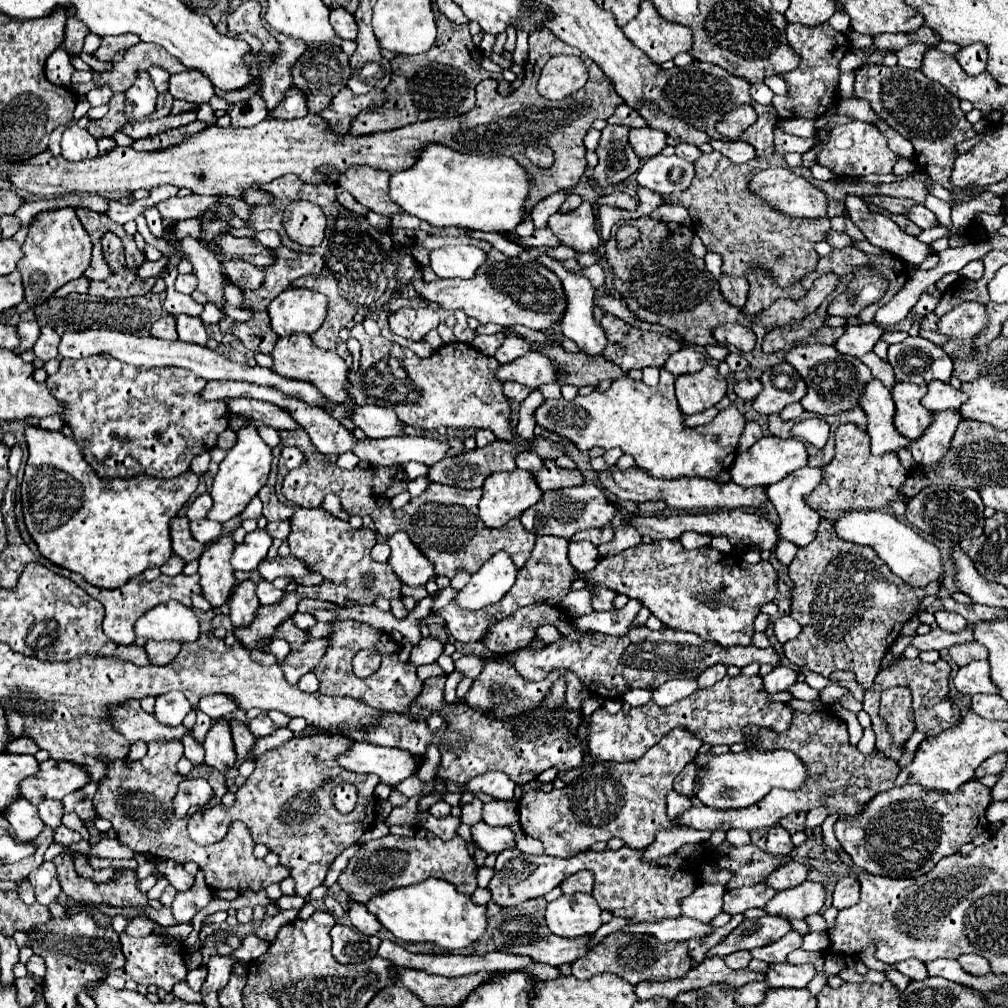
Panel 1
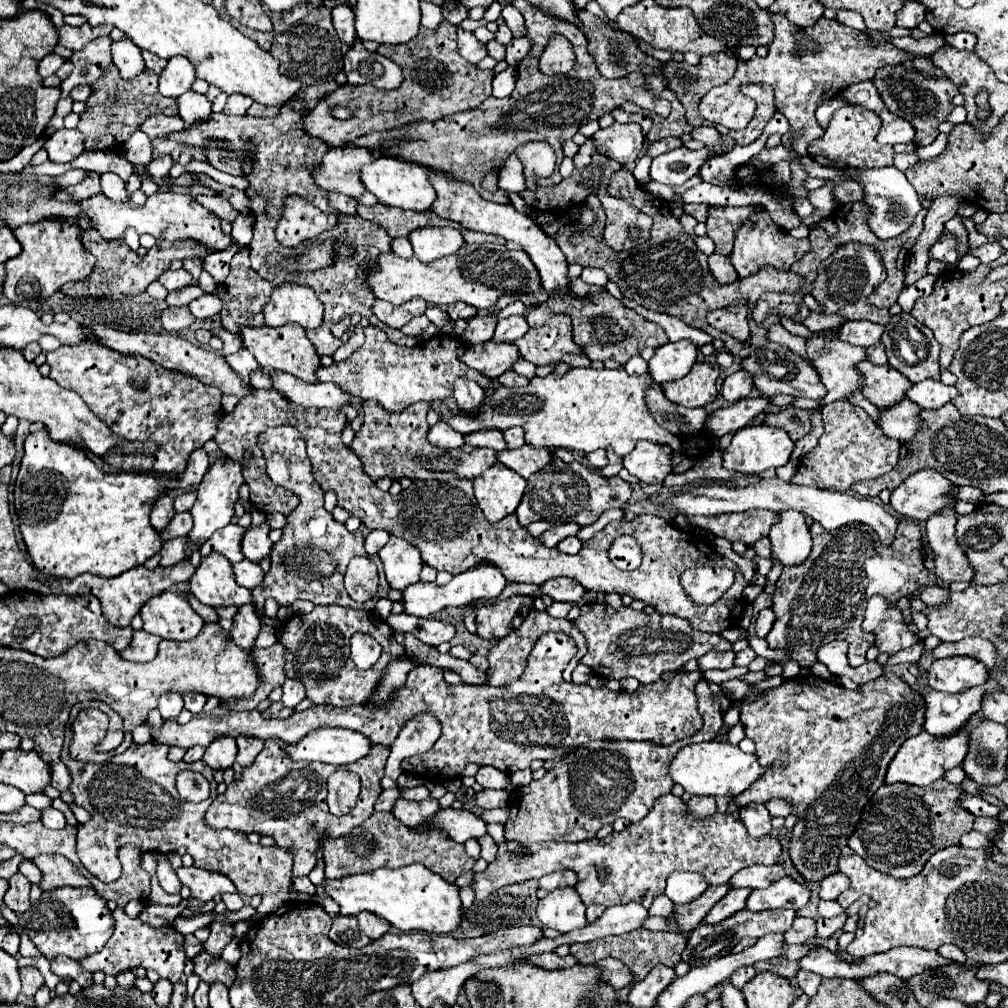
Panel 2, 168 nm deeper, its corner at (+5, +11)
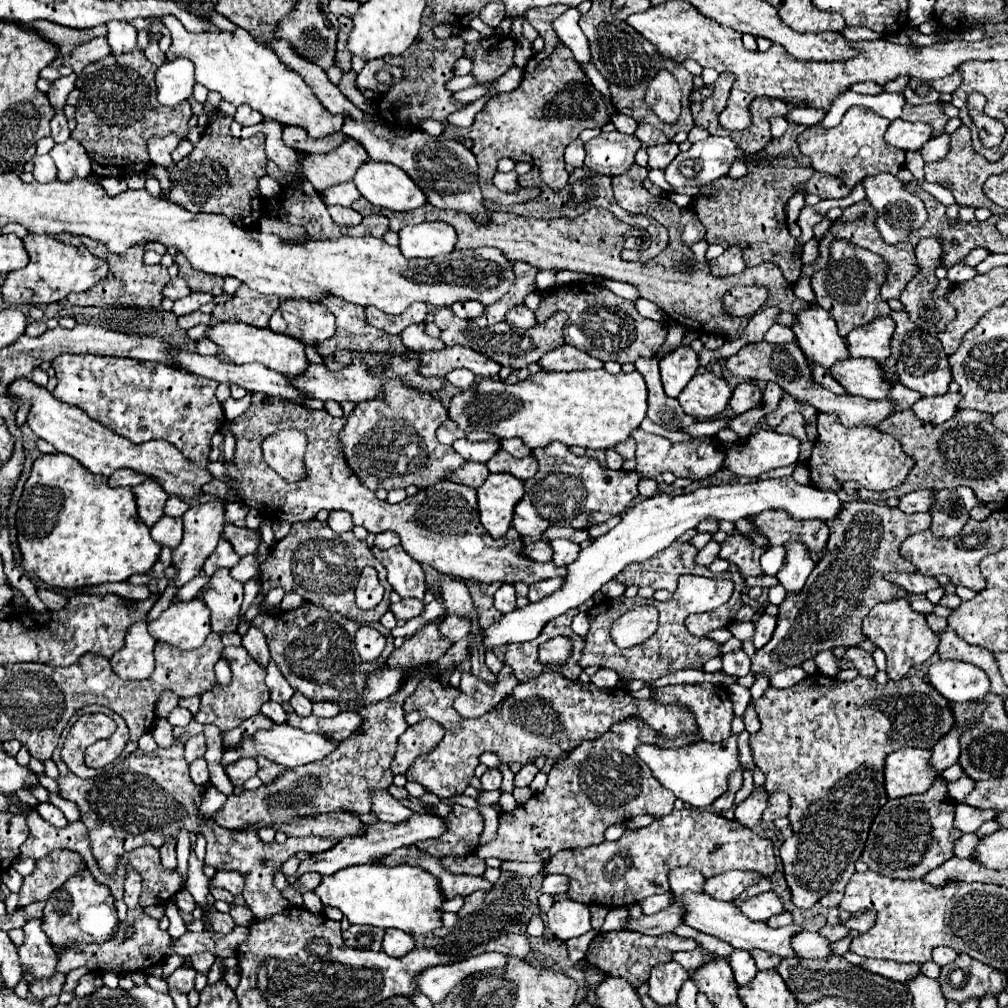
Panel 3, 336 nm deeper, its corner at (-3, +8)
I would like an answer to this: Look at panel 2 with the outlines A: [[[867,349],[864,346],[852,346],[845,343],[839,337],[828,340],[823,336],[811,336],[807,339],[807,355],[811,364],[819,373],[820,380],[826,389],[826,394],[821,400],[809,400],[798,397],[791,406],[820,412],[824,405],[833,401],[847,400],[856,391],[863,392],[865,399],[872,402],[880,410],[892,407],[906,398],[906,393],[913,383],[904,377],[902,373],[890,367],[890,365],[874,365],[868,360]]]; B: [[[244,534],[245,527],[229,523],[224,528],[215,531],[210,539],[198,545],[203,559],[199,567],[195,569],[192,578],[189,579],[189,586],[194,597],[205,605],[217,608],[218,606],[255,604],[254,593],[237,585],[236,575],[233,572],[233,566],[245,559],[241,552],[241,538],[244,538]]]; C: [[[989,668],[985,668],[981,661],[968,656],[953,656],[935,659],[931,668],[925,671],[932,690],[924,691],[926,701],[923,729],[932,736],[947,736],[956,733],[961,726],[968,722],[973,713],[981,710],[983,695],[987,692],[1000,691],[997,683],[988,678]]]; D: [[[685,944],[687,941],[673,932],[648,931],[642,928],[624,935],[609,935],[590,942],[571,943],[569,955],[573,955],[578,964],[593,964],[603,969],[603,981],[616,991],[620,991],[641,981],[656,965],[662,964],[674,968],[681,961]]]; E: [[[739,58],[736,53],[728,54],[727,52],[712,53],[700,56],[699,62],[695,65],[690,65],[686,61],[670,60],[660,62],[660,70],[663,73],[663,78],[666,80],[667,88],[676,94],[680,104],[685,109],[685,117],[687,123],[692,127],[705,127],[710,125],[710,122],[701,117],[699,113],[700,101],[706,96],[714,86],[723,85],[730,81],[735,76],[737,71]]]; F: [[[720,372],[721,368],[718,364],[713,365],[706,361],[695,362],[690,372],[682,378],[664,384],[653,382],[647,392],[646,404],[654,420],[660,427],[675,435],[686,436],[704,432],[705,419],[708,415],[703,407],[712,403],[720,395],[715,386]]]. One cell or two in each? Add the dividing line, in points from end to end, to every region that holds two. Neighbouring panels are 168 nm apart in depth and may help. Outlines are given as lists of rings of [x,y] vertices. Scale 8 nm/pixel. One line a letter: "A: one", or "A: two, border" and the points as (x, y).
A: two, border (867, 360), (863, 360), (856, 367), (862, 375), (863, 391)
B: two, border (203, 558), (211, 551), (217, 551), (225, 556), (232, 566)
C: two, border (989, 678), (981, 684), (964, 688), (957, 692), (932, 690)
D: two, border (592, 963), (607, 957), (621, 960), (631, 970), (635, 981)
E: one
F: two, border (661, 384), (660, 389), (662, 393), (672, 402), (685, 407), (702, 407)

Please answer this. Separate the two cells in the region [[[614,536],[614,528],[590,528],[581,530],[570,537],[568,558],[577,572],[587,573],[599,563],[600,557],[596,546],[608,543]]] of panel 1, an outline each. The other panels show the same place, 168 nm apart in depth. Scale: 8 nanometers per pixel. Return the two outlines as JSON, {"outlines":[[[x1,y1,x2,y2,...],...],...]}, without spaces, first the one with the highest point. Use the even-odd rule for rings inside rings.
{"outlines":[[[604,526,604,528,590,528,588,530,581,530,576,532,570,537,569,542,587,541,594,546,600,546,600,544,608,543,614,536,614,528,611,526]],[[587,541,569,542,568,558,573,569,582,573,593,570,600,560,597,548]]]}

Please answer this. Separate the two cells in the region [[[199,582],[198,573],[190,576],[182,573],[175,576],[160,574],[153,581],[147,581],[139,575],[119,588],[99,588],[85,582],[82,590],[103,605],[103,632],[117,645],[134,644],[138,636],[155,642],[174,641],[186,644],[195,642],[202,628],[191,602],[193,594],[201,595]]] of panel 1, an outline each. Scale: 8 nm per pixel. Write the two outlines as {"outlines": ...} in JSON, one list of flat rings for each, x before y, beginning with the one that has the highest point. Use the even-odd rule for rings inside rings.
{"outlines":[[[198,573,186,576,185,574,179,574,175,576,168,576,160,574,156,580,147,581,142,575,132,578,119,588,106,589,93,586,88,582,83,584,83,589,91,598,95,598,103,605,105,616,102,623,103,632,111,639,112,642,116,642,117,645,130,645,135,643,137,635,135,633,134,625,139,617,143,616,145,612,155,608,160,604,166,604,166,602,176,601,181,602,185,607,192,608,192,595,200,594,200,577]],[[176,601,155,606,139,617,134,625,137,637,180,644,195,642,201,628,195,611]]]}

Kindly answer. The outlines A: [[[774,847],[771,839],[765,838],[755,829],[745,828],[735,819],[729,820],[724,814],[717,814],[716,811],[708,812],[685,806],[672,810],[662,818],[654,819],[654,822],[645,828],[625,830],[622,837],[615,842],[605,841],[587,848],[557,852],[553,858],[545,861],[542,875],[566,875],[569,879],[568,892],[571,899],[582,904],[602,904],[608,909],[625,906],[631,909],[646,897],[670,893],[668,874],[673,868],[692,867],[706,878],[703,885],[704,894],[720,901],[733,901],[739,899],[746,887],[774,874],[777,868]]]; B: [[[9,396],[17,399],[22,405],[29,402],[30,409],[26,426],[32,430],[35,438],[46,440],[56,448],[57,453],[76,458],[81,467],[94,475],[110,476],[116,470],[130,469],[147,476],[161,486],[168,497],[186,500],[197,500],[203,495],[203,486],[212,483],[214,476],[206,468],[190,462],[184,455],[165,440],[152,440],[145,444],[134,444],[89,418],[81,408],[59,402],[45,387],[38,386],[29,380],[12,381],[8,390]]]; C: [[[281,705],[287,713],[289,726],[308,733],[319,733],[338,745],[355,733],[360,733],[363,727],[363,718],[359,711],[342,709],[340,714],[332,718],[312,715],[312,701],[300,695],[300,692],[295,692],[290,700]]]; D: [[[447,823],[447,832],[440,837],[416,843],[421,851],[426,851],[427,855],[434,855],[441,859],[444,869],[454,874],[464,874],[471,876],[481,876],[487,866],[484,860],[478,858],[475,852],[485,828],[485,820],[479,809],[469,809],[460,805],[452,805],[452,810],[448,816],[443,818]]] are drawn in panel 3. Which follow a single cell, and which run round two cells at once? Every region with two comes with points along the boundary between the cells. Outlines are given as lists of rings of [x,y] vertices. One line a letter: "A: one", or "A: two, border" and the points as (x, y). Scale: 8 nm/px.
A: two, border (762, 877), (753, 871), (732, 869), (706, 879)
B: one
C: two, border (288, 701), (291, 709), (296, 714), (301, 716), (311, 715)
D: two, border (474, 854), (447, 855), (441, 859)

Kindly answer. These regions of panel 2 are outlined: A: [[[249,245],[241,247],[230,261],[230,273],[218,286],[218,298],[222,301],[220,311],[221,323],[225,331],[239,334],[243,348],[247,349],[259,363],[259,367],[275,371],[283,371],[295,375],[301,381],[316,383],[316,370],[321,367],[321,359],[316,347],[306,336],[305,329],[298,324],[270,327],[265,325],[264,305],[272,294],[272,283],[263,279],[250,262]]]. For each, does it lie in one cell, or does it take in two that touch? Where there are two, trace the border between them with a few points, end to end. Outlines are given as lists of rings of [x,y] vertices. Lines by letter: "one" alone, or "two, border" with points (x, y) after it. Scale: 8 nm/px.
A: two, border (264, 325), (246, 326), (239, 334)

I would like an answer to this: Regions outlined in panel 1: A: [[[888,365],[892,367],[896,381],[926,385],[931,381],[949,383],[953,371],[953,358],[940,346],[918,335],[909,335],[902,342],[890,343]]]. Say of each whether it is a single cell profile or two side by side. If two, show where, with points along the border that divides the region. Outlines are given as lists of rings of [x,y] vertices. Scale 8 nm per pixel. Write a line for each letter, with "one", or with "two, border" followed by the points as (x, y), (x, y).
A: one

